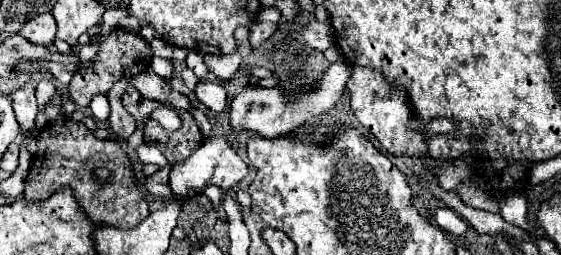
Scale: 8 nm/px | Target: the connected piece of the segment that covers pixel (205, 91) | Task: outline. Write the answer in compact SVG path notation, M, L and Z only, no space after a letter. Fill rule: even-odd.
M198 83L196 97L210 111L220 113L220 111L226 109L226 89L218 83Z

